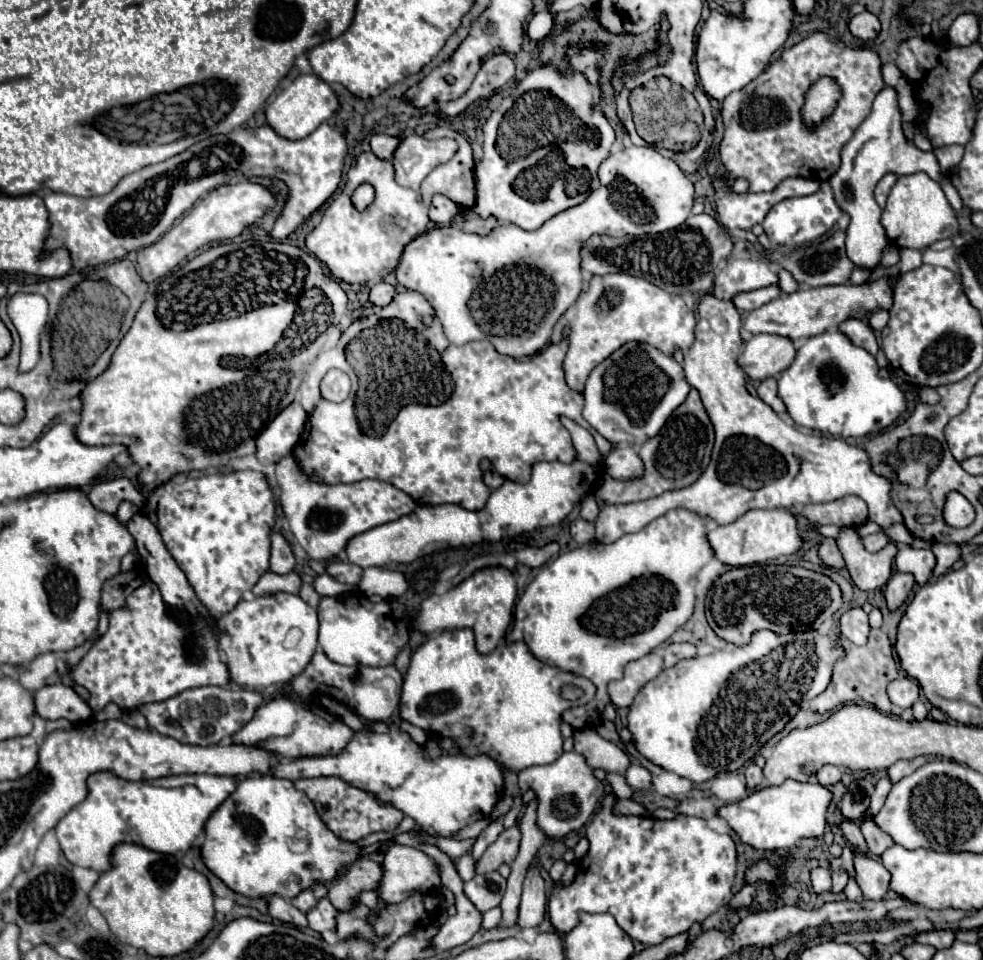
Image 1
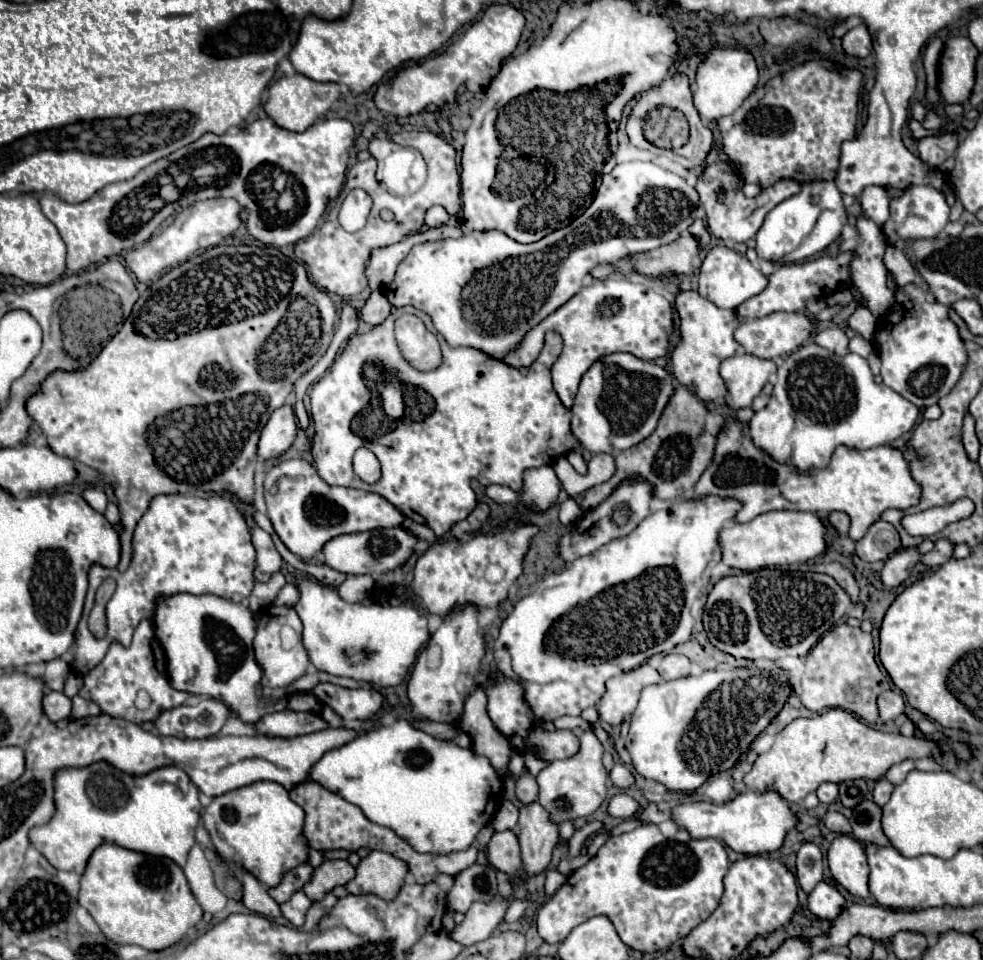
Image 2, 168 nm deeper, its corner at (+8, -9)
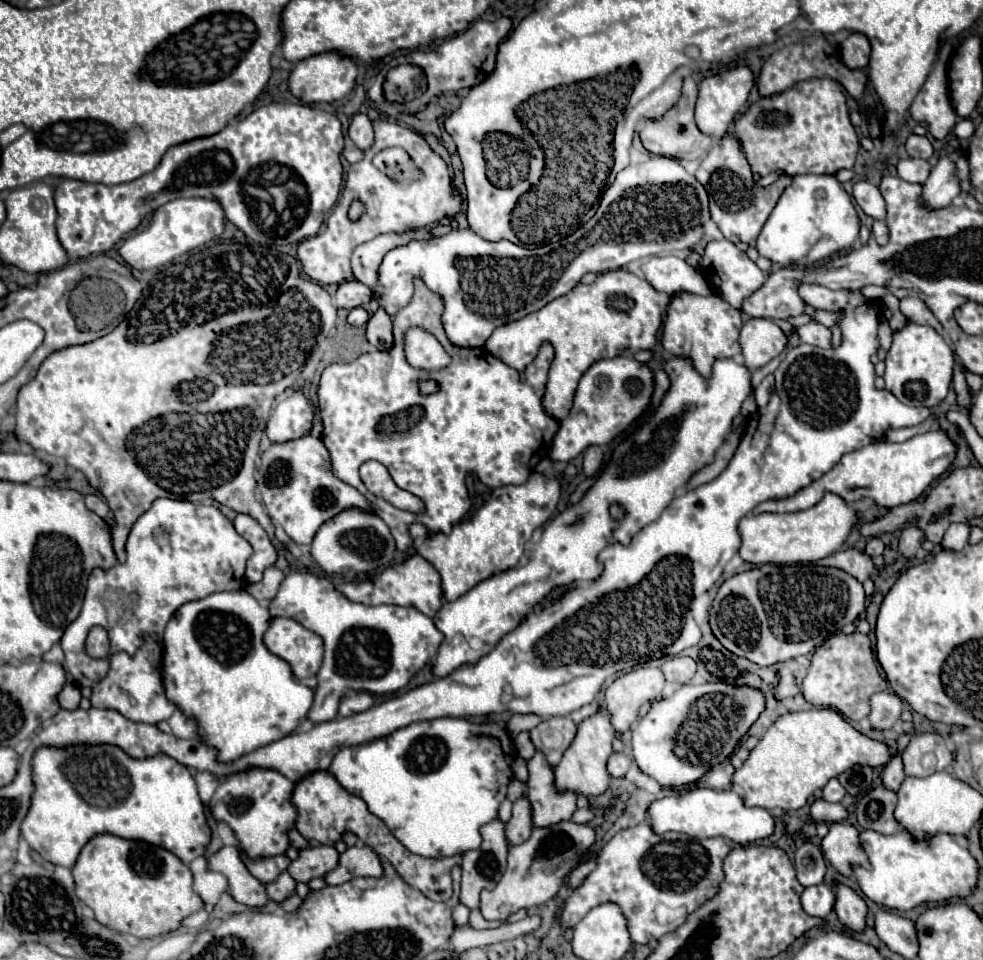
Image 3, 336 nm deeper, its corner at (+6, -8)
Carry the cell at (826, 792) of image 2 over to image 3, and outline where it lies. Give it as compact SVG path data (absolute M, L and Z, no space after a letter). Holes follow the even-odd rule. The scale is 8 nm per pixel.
M830 779L830 781L824 785L822 793L824 793L822 797L824 797L826 801L838 803L838 801L842 801L842 799L844 799L844 795L846 795L846 789L840 785L840 781L838 781L838 779Z

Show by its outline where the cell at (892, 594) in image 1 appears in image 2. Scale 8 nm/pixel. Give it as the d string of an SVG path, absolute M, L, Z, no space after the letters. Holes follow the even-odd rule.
M908 548L906 552L896 552L894 556L890 556L884 562L884 568L880 570L884 588L892 590L892 588L902 586L910 576L910 568L914 568L918 564L918 558L920 558L918 548Z

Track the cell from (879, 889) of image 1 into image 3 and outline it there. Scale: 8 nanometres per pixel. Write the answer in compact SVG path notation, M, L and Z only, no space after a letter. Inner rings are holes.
M848 821L828 825L828 835L822 839L822 853L826 861L844 877L852 875L852 863L868 867L866 853L858 839L858 829Z

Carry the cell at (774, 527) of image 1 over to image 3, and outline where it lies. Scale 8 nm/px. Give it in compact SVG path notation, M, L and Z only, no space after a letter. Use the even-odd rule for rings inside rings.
M826 493L818 505L806 511L750 515L740 521L740 535L742 535L740 557L754 565L820 561L836 553L844 545L856 523L858 515L854 505L846 503L840 495L832 493Z

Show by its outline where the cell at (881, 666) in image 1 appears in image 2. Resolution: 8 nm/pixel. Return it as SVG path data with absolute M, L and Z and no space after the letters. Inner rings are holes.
M838 624L830 632L826 632L818 640L818 644L810 650L808 660L806 660L806 672L802 676L800 700L810 712L842 708L874 724L880 718L876 698L880 692L888 688L890 688L888 678L880 672L876 664L872 636L868 632L862 632L860 628Z

